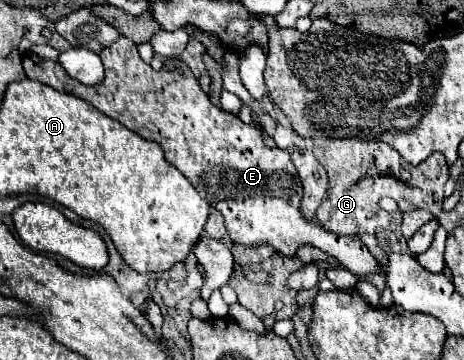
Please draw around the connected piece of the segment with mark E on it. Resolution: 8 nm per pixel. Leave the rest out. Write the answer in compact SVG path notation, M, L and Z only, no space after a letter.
M119 38L105 48L101 60L105 64L105 80L97 86L79 82L79 92L77 80L65 80L59 62L27 52L23 54L23 68L27 78L75 94L135 134L157 142L167 162L179 168L197 192L223 214L233 242L267 242L285 256L293 256L301 244L311 244L337 258L339 264L355 276L365 276L377 268L375 256L357 238L327 232L301 216L301 184L289 154L279 148L269 148L263 142L263 130L259 126L245 124L237 116L211 104L185 64L175 60L167 62L167 68L179 66L185 74L155 72L139 58L135 42L129 38Z

